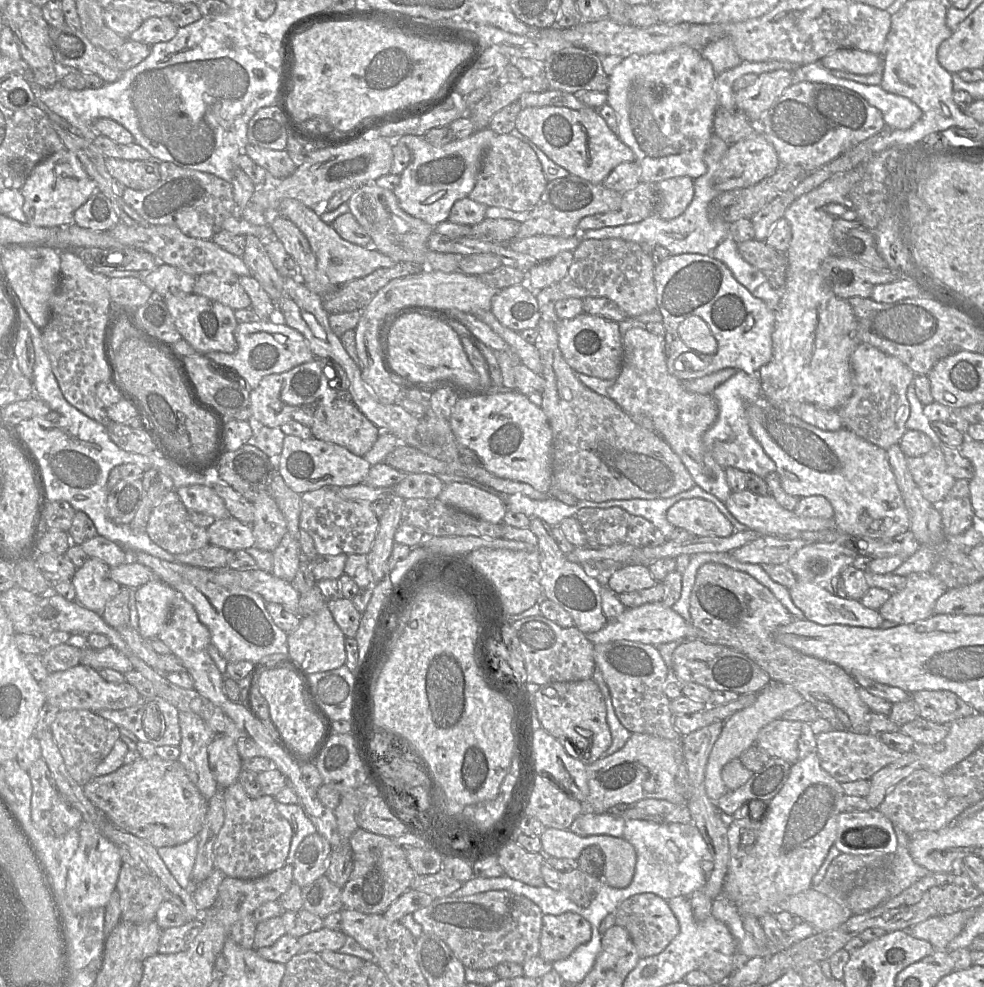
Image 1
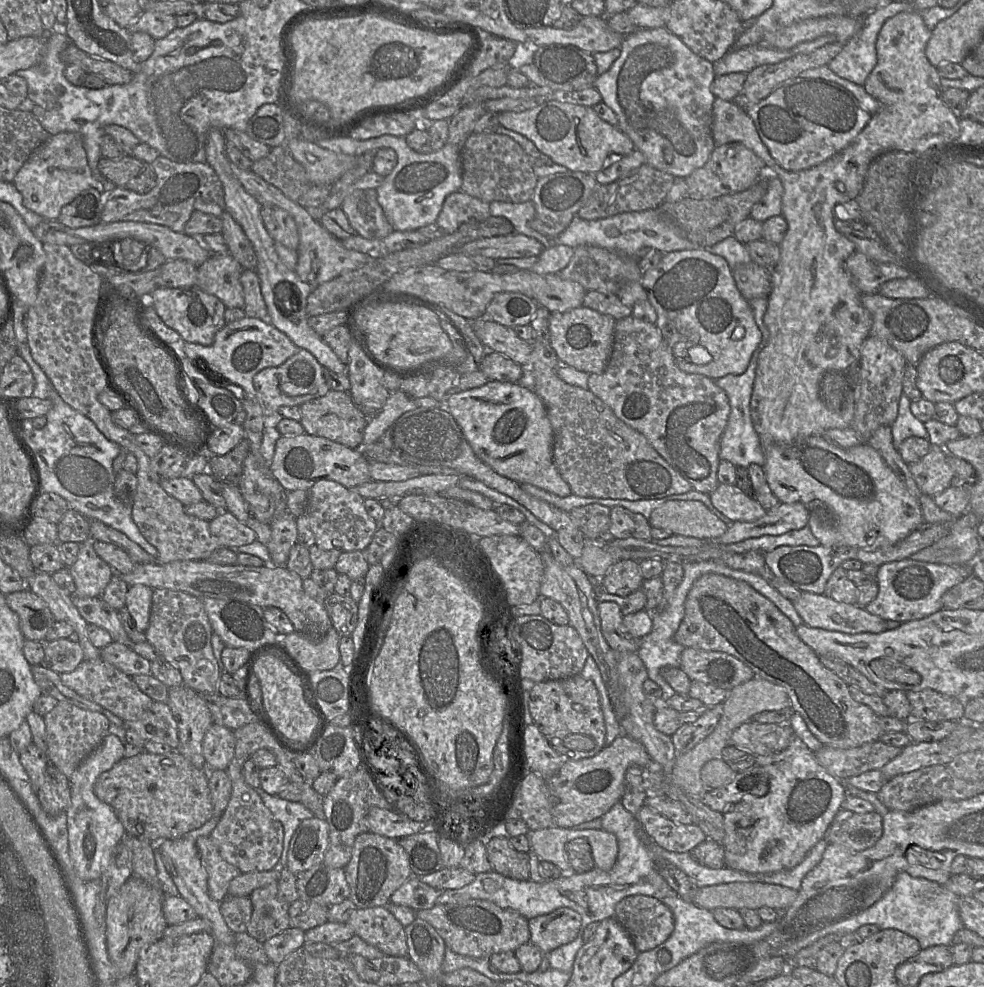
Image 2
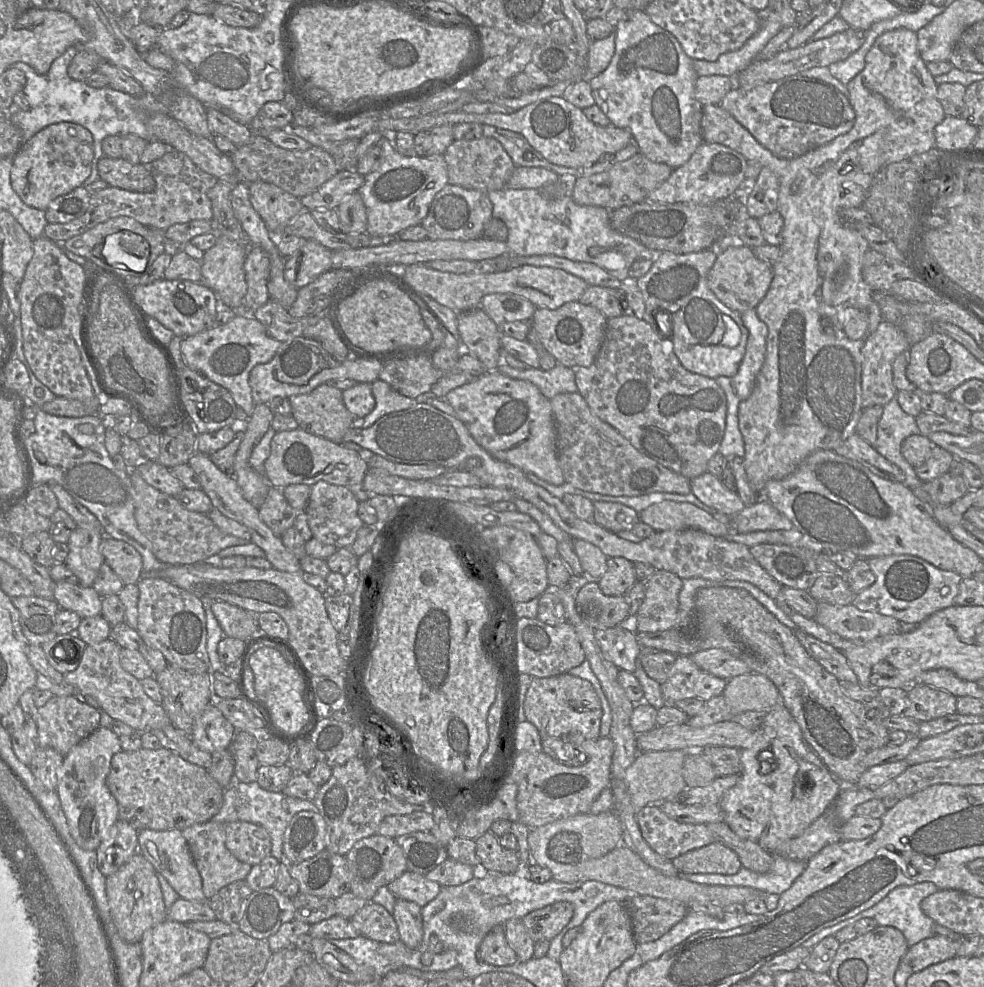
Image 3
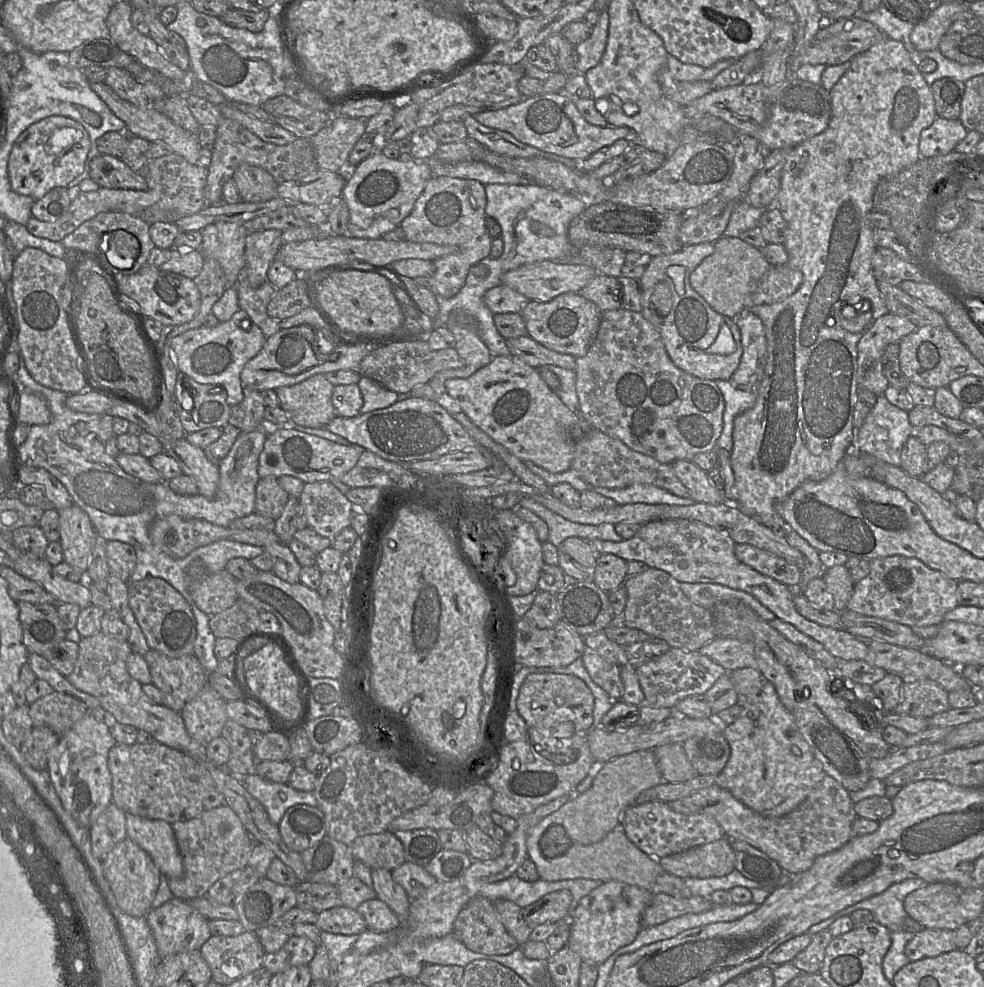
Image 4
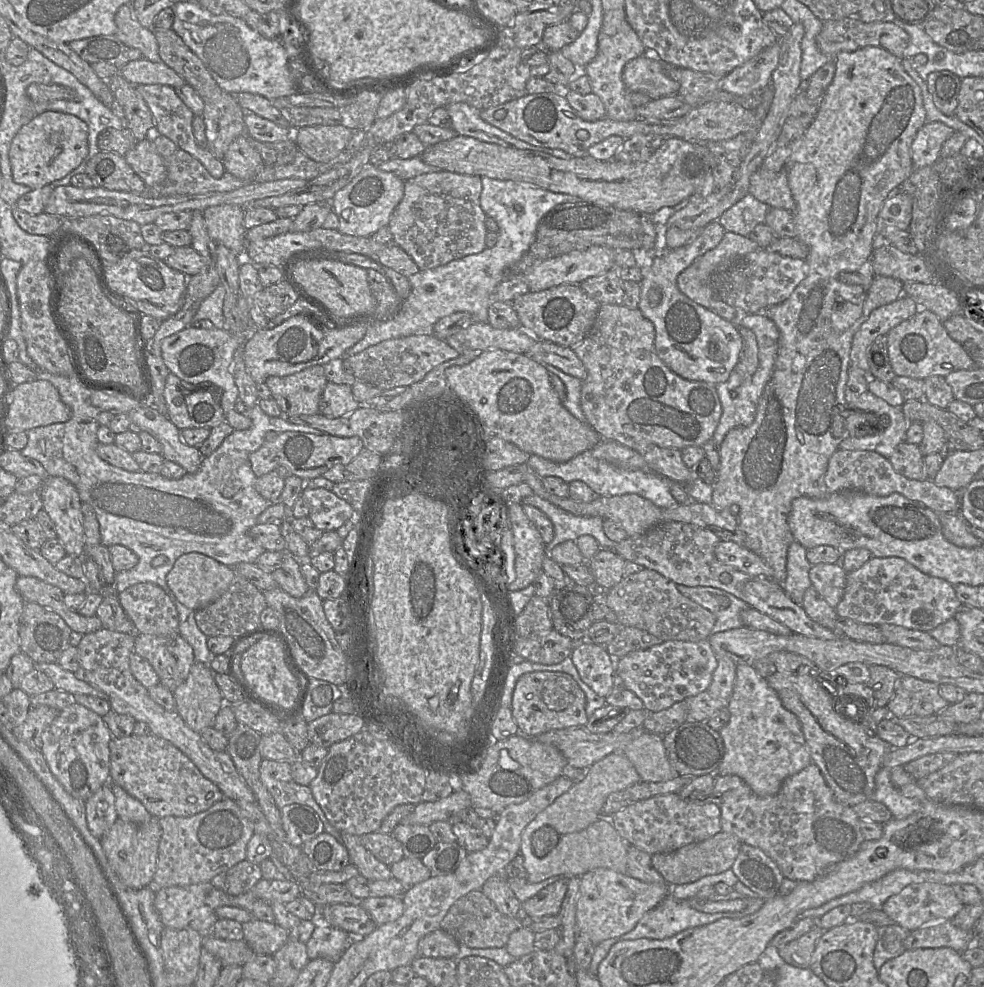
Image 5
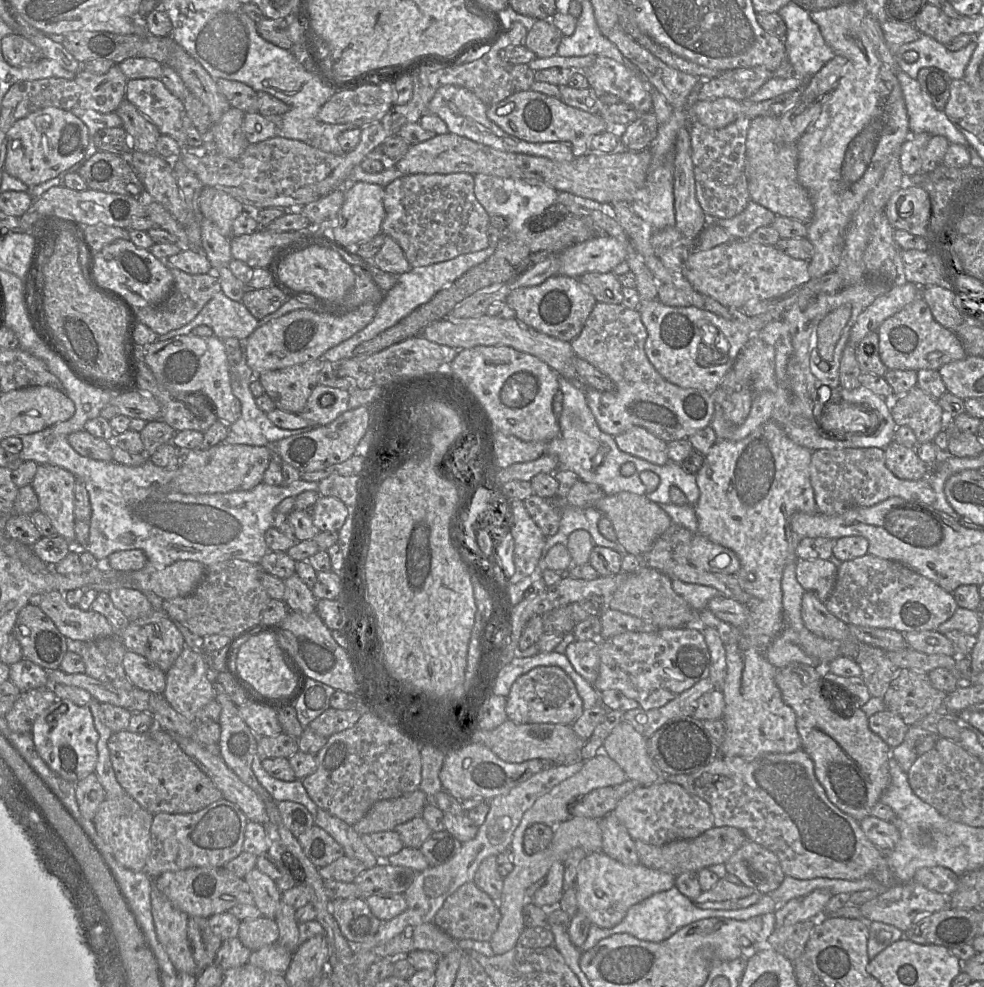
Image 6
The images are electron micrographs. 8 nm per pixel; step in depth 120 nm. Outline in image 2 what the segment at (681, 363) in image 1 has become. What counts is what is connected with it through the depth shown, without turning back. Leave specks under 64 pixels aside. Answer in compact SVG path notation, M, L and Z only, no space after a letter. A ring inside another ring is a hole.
M707 249L672 251L664 253L657 266L645 272L640 284L647 291L648 301L657 314L656 326L661 330L672 349L677 367L689 374L700 374L718 380L728 374L741 375L749 365L752 354L761 343L762 334L757 326L753 310L739 292L727 261ZM691 347L705 349L712 357L704 364L693 362L688 354Z

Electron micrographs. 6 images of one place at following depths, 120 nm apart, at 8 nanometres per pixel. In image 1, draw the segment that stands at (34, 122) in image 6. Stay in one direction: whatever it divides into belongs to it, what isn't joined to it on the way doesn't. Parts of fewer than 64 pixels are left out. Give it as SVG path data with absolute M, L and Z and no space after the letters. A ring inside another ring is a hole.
M67 148L58 151L32 170L20 189L24 197L23 212L28 223L39 227L68 226L76 209L83 205L97 188L78 157Z

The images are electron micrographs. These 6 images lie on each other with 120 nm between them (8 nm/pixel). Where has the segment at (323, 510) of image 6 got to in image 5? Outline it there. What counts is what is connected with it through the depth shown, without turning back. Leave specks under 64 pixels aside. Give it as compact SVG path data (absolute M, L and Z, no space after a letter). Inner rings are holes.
M306 488L301 496L307 502L310 519L321 531L336 531L354 516L353 507L325 488Z

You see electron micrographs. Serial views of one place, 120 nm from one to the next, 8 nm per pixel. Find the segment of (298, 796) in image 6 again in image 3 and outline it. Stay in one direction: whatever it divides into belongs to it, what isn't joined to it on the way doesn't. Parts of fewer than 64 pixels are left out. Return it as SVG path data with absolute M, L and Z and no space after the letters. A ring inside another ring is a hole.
M233 774L233 783L230 786L228 786L227 788L225 788L225 790L224 790L222 807L221 807L220 811L216 815L214 815L210 821L217 822L220 824L227 824L227 823L236 822L236 821L245 821L245 822L254 823L254 824L257 824L257 825L264 827L267 830L267 832L269 833L270 839L271 839L271 844L272 844L271 856L275 857L279 862L281 862L281 861L285 861L284 853L283 853L283 836L284 836L285 830L286 830L289 822L291 821L292 817L301 811L313 811L313 812L315 812L315 811L317 811L317 807L314 804L314 802L311 800L303 800L303 799L299 799L299 798L289 797L289 796L286 796L283 792L269 792L267 790L264 790L263 788L261 788L261 786L258 784L257 781L250 782L250 783L243 783L240 781L234 781L234 774Z

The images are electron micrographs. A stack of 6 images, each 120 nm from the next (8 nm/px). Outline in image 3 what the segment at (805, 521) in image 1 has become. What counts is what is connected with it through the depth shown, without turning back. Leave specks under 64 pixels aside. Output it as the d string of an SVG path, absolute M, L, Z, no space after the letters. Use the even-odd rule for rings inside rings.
M708 471L691 479L690 485L691 493L693 493L703 504L727 516L735 516L746 507L736 492L725 487L718 477Z

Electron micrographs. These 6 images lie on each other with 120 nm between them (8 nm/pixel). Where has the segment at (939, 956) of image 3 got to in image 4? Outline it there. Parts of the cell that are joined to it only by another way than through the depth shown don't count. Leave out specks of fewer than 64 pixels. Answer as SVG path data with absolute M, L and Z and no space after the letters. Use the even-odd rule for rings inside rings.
M925 928L914 934L906 945L909 961L935 957L955 950L955 931L949 929Z

